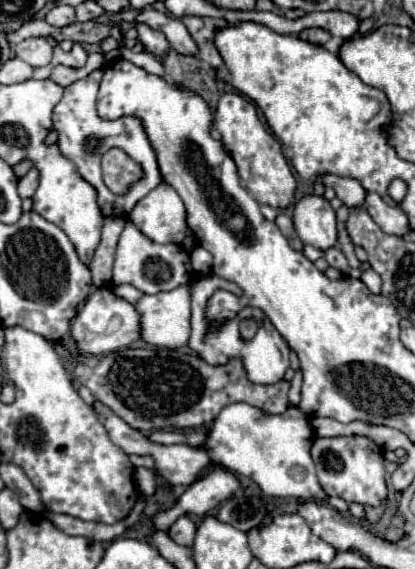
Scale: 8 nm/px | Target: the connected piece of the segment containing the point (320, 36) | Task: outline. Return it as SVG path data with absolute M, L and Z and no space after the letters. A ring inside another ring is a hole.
M305 29L305 31L299 33L299 39L309 41L313 45L325 45L331 39L331 35L327 31L323 31L323 29Z

